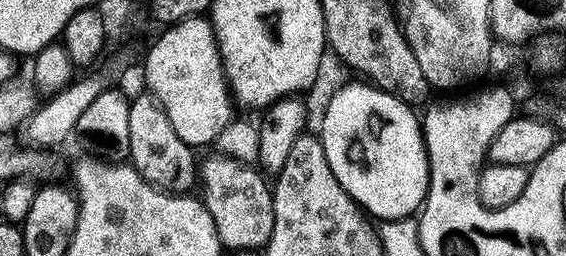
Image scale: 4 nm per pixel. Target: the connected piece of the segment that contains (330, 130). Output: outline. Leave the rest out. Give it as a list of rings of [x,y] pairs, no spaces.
[[[370,82],[359,83],[363,84],[347,84],[337,89],[323,112],[321,139],[329,170],[333,170],[337,182],[341,182],[341,186],[368,217],[379,222],[414,217],[422,209],[431,177],[420,117],[416,109],[401,98]]]

